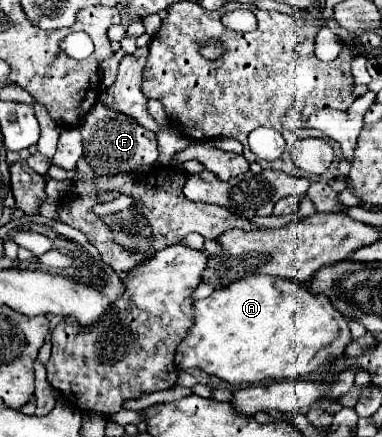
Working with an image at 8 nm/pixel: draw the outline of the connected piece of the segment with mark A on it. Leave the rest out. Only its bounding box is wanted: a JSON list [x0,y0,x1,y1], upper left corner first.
[175,276,351,384]

